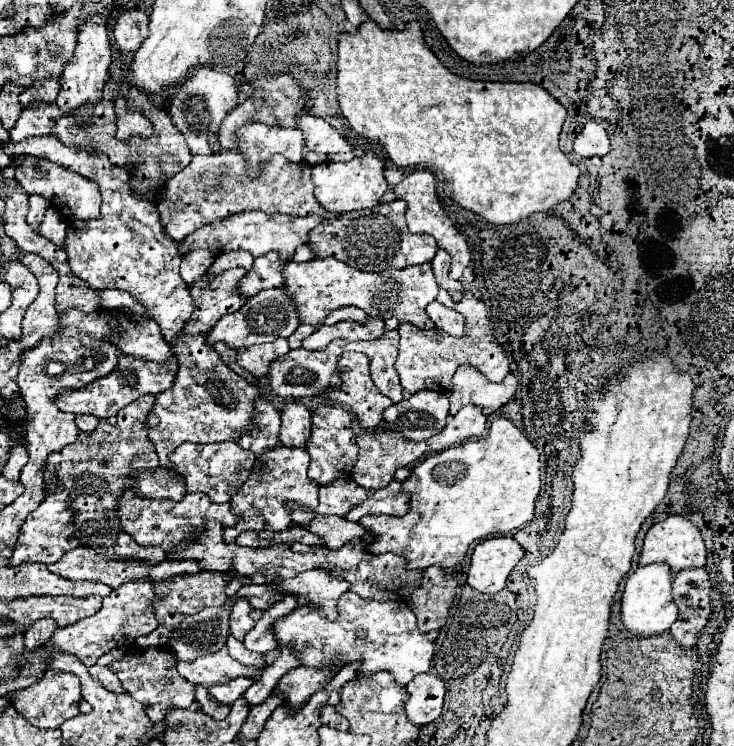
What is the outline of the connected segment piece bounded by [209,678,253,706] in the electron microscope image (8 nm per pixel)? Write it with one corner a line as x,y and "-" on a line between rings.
233,678
233,680
227,682
227,684
211,686
211,688
209,688
209,694
211,694
217,702
231,706
251,684
253,684
253,680
249,680
249,678

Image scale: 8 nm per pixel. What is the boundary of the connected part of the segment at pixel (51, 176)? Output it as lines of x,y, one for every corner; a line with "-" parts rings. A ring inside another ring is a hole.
25,156
25,170
17,170
15,166
15,176
17,182
25,188
27,194
39,194
45,200
51,202
51,206
55,210
61,210
61,214
69,220
89,220
89,218
99,218
101,216
101,192
97,188
95,182
89,182
89,178
81,178
81,174
71,172
67,168
63,168
61,164
53,164
53,162
43,162
43,160
35,160
33,156
-
37,164
37,170
41,170
43,174
33,174
33,166

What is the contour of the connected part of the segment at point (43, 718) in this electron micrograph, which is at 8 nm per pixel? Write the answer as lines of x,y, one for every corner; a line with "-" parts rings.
49,670
45,676
39,680
39,684
33,684
17,698
13,698
15,710
33,726
39,728
59,728
65,720
75,718
79,714
79,702
81,702
81,688
79,688
79,678
69,672
59,672
59,670

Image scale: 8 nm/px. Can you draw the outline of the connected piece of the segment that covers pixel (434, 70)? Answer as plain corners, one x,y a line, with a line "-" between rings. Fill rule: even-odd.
367,18
357,28
355,34
343,32
339,36
339,58
337,58
337,100
339,100
341,112
349,120
351,128
357,134
361,134
363,138
379,142
385,148
385,152
387,152
387,156
393,164
397,164
401,168
421,164
421,166
427,166
429,170
435,170
435,172
443,174
445,194
449,198
453,198
459,206
463,206
465,210
471,210
471,212
483,216
489,224
495,224
495,226
513,224
513,222
521,222
521,220
529,218
535,212
551,210
559,202
567,200
577,188
579,168
573,166
567,160
567,156
559,150
559,134
561,134
561,126
563,126
563,120
567,116
567,110
545,88
541,88
539,84
533,84
533,82
475,82
475,80
455,76
429,50
417,22
407,24
407,28
403,32
391,32
391,30
381,30
373,20

